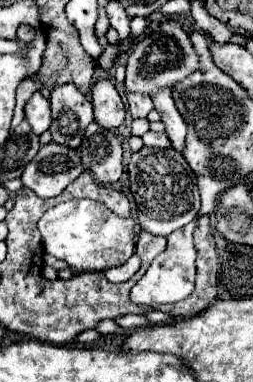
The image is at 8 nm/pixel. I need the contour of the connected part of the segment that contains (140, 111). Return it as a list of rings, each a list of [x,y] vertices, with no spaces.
[[[127,91],[127,105],[131,117],[147,117],[149,111],[153,109],[153,101],[149,95],[139,95],[131,91]]]

